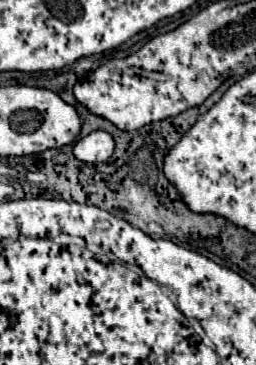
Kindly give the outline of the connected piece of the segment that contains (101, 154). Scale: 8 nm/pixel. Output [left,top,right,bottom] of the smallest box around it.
[73,131,115,163]

